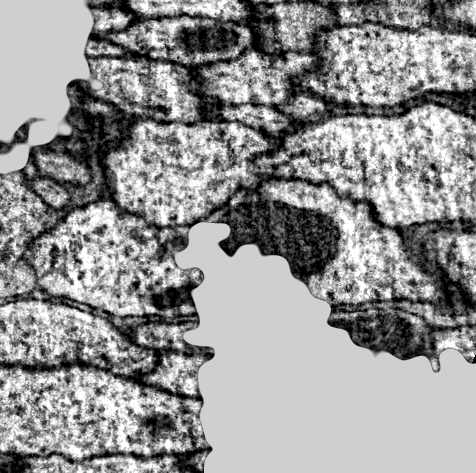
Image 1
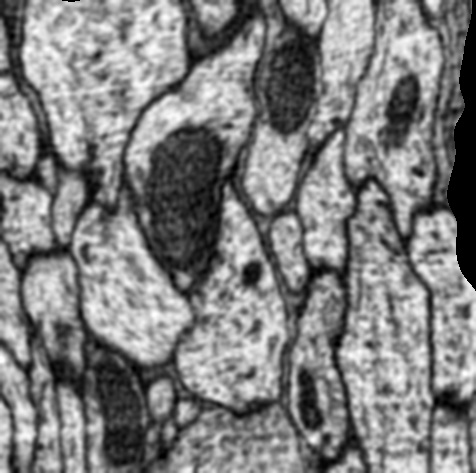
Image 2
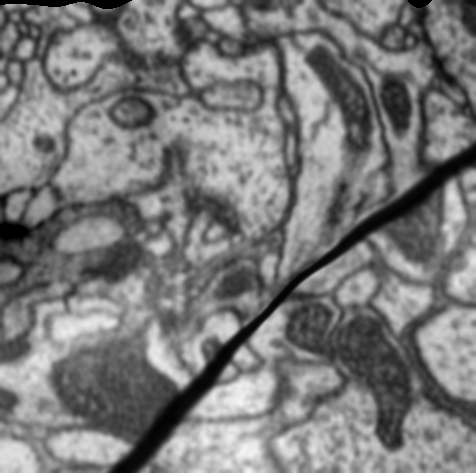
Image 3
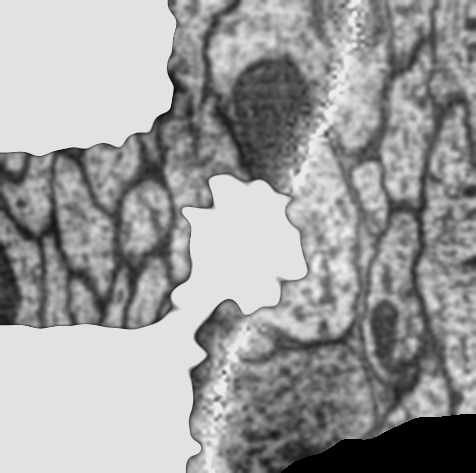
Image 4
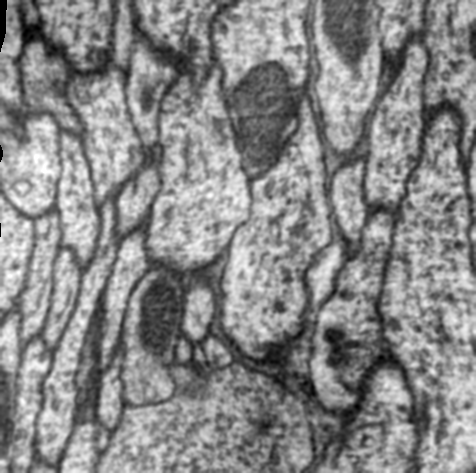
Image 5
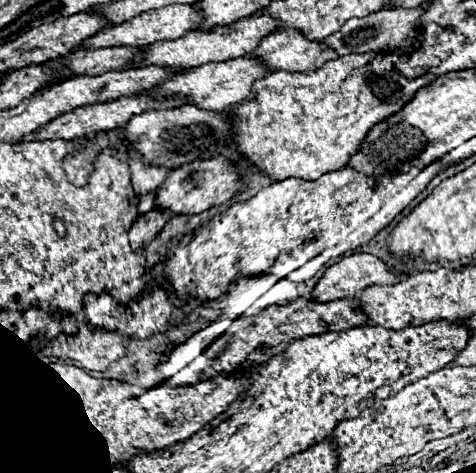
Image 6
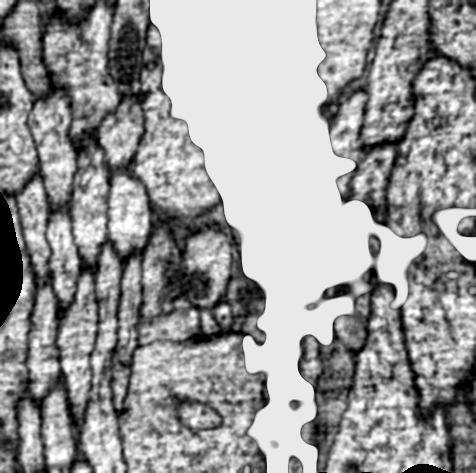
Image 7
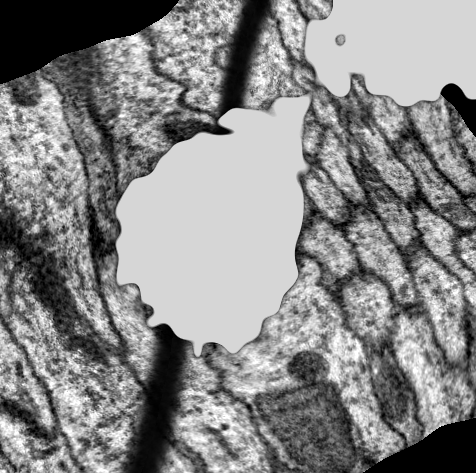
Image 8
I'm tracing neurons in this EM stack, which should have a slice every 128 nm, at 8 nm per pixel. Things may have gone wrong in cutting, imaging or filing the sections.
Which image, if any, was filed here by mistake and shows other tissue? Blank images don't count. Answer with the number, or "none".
3

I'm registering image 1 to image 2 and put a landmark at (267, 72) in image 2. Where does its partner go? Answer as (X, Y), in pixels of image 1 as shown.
(406, 312)

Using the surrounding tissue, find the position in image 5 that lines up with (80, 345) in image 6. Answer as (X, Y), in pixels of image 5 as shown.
(285, 468)

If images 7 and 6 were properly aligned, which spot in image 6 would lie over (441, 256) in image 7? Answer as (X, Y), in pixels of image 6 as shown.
(320, 394)

